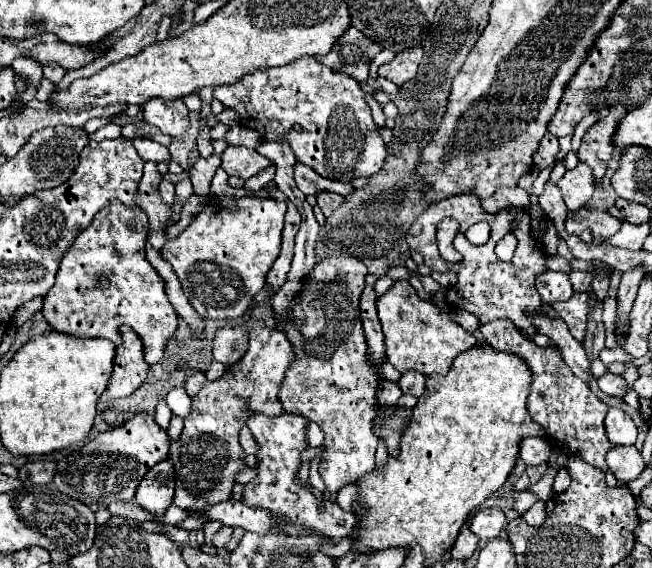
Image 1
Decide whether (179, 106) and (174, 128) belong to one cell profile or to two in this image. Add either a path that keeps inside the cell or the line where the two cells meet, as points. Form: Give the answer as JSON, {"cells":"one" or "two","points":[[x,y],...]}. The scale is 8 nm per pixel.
{"cells":"one","points":[[177,117]]}

